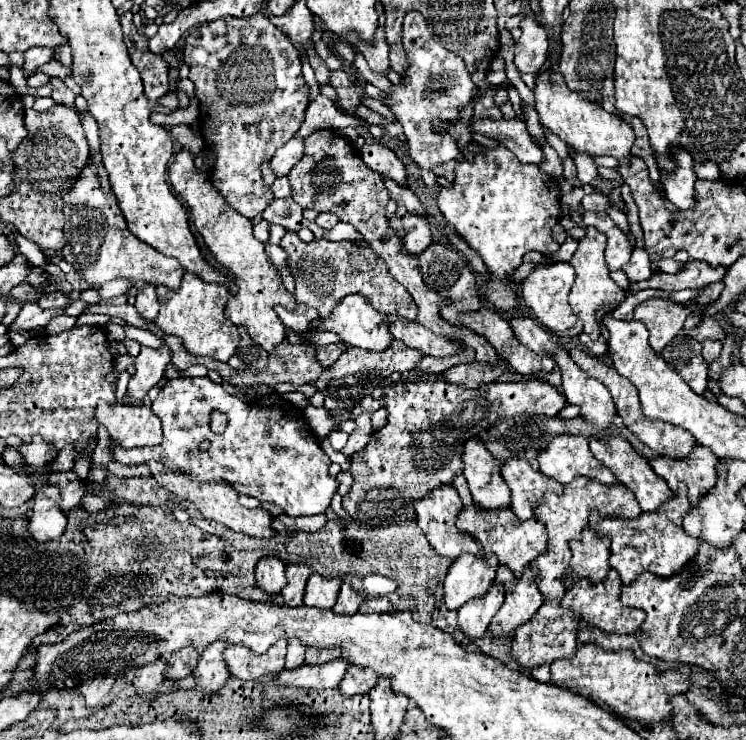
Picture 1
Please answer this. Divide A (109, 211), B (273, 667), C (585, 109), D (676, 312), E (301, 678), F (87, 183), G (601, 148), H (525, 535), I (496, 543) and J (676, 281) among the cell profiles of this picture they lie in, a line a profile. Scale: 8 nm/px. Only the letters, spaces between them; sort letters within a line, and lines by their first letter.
A F
B
C G
D
E
H I
J

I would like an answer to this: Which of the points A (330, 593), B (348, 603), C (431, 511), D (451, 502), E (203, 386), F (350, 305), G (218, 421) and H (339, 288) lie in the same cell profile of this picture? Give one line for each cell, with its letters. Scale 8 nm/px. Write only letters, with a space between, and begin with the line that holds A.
A
B
C D
E
F
G
H

